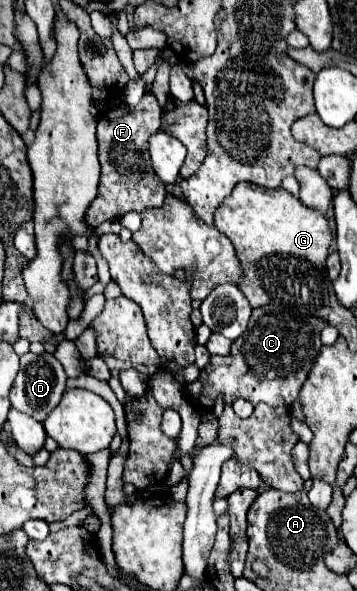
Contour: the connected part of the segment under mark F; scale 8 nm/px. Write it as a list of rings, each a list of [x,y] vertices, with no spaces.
[[[145,94],[133,108],[123,104],[119,108],[109,108],[99,116],[97,140],[99,140],[99,160],[101,160],[101,182],[99,194],[89,204],[85,212],[85,222],[93,228],[105,220],[117,220],[127,212],[141,212],[145,208],[161,206],[165,200],[165,184],[153,172],[151,158],[147,152],[147,140],[161,126],[161,108],[155,96]]]

